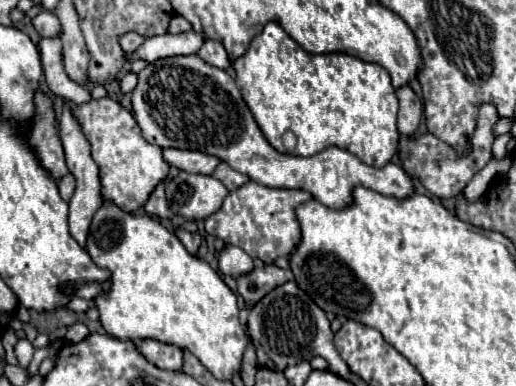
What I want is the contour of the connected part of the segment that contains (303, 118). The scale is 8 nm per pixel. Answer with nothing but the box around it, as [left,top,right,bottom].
[233,21,399,167]

